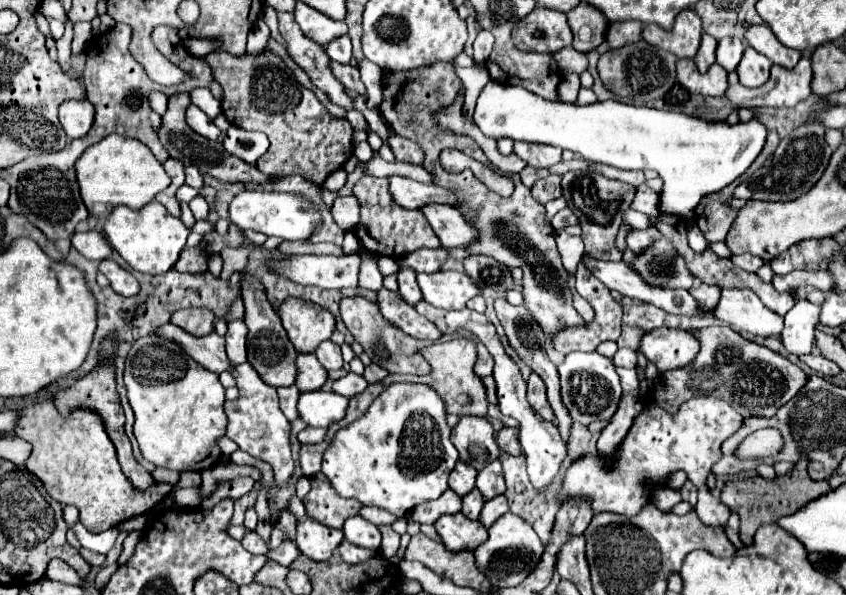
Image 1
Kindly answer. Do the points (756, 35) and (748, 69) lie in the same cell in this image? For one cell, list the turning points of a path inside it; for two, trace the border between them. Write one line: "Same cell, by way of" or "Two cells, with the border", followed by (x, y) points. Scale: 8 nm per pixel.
Two cells, with the border (746, 45), (752, 46), (757, 52), (769, 58), (772, 65)

